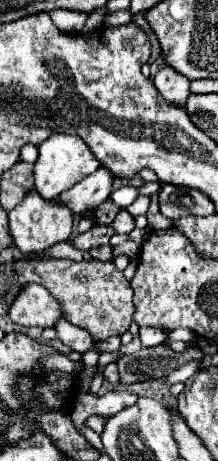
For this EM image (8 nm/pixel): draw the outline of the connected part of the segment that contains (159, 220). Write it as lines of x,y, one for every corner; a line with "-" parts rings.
156,192
150,197
150,207
148,207
148,213
146,213
146,217
148,217
148,227
150,227
152,231
156,231
156,229
170,229
170,227
172,227
172,219
166,219
166,217
160,213
158,195
159,192

